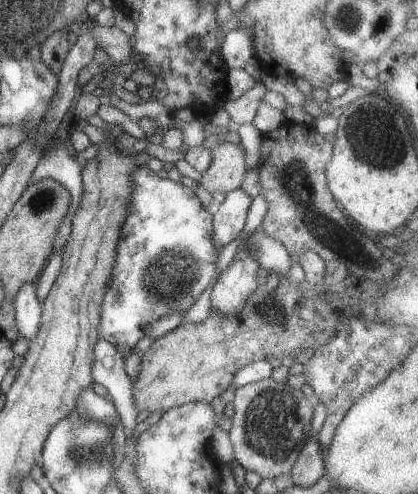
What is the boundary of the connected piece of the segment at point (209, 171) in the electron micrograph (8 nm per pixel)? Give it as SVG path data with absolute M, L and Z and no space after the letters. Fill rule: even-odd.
M217 142L210 150L209 166L202 172L198 182L209 194L229 191L240 186L245 175L245 151L231 142Z

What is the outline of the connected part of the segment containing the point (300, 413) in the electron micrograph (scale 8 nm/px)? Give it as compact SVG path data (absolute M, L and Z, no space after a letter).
M269 376L237 387L232 404L233 414L227 431L234 460L245 471L256 472L261 478L290 472L298 450L312 433L313 399L305 397L300 390L292 389L287 382L276 383Z

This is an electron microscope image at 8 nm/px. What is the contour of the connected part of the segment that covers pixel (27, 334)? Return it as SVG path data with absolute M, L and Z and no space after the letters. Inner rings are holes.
M36 282L23 284L14 294L12 305L18 336L29 342L37 332L41 314L40 302L36 297Z

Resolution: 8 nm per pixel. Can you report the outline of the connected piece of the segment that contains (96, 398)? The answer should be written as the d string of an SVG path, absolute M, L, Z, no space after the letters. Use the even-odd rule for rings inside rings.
M89 387L77 395L74 412L89 422L109 427L109 430L123 428L112 401L108 397L96 395Z

